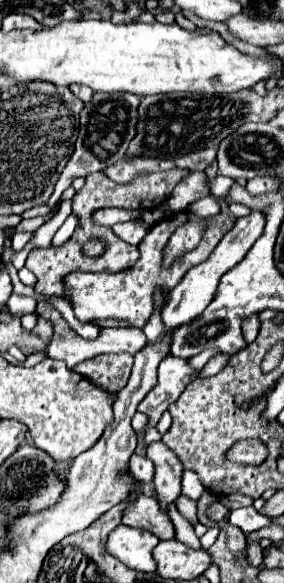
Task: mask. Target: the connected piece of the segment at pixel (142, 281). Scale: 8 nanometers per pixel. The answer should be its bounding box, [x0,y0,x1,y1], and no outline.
[62,212,234,328]

